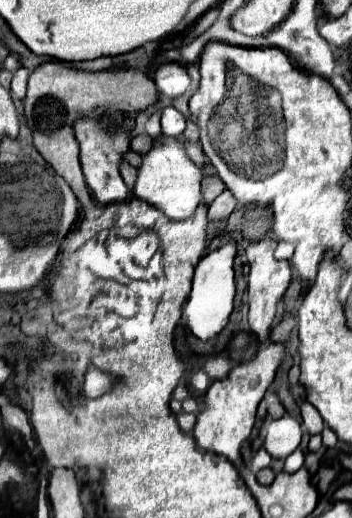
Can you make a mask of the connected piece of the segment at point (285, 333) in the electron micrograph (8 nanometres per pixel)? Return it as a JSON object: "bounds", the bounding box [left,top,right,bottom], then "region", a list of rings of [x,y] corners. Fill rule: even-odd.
{"bounds":[270,313,294,343],"region":[[[288,313],[284,315],[284,319],[282,319],[282,323],[278,323],[276,327],[274,327],[274,335],[270,335],[270,341],[274,341],[274,343],[288,343],[290,341],[290,331],[292,331],[292,327],[294,327],[294,317],[290,317]]]}

